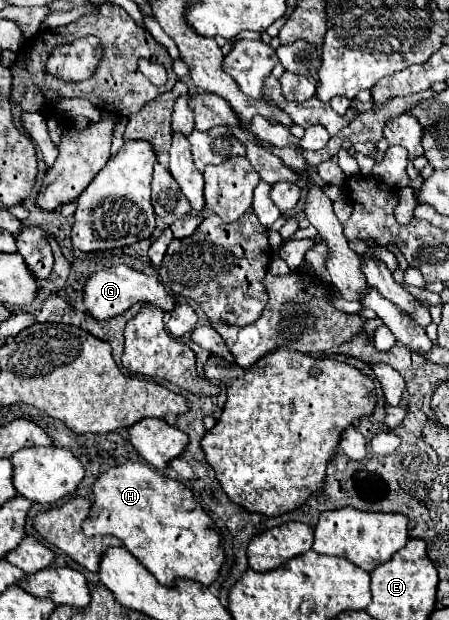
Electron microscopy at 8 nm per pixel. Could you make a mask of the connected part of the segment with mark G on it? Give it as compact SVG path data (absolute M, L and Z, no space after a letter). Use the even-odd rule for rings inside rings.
M115 265L111 269L97 271L85 285L83 303L87 307L87 313L97 321L105 321L115 315L121 315L135 303L151 303L155 307L161 307L163 311L171 311L175 307L175 299L165 291L165 287L157 281L157 277L139 273L127 265Z

